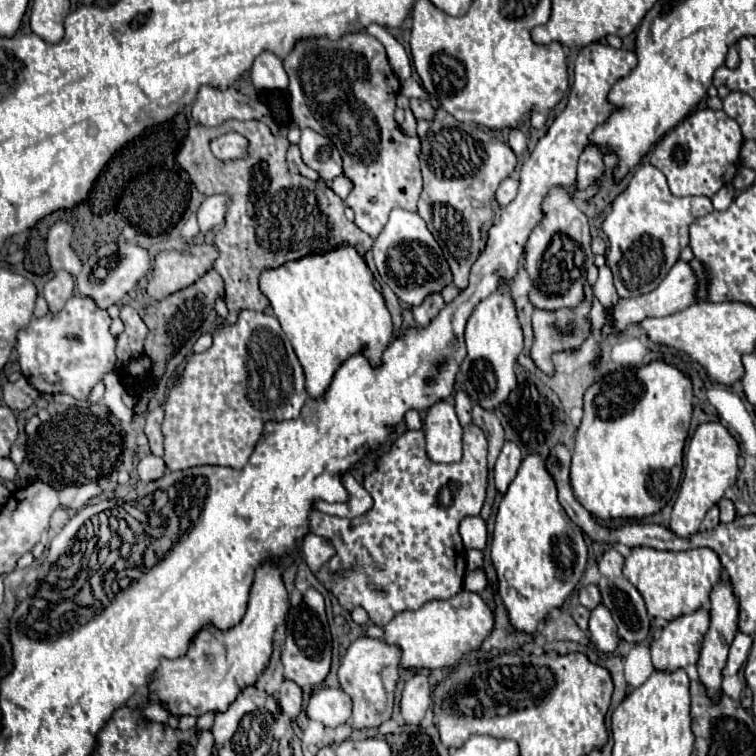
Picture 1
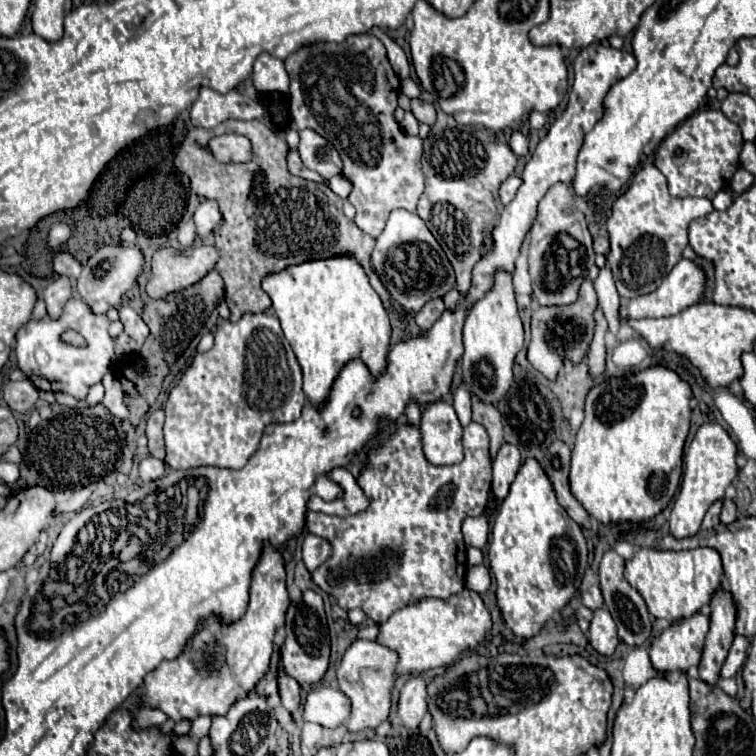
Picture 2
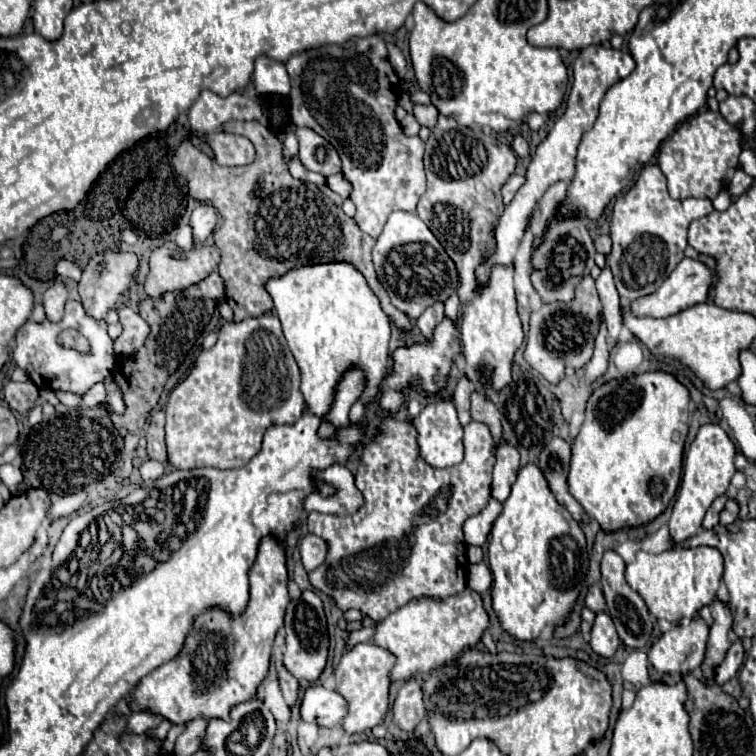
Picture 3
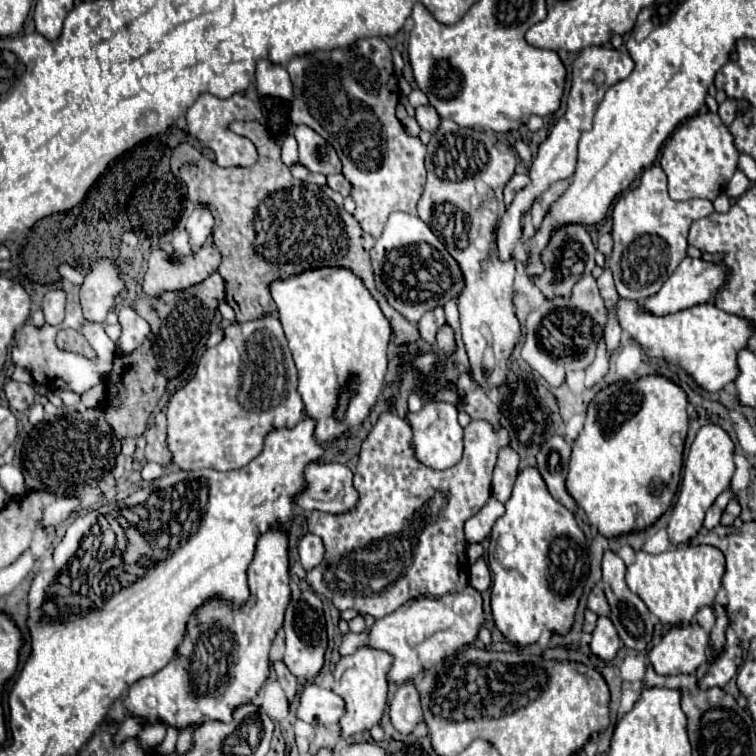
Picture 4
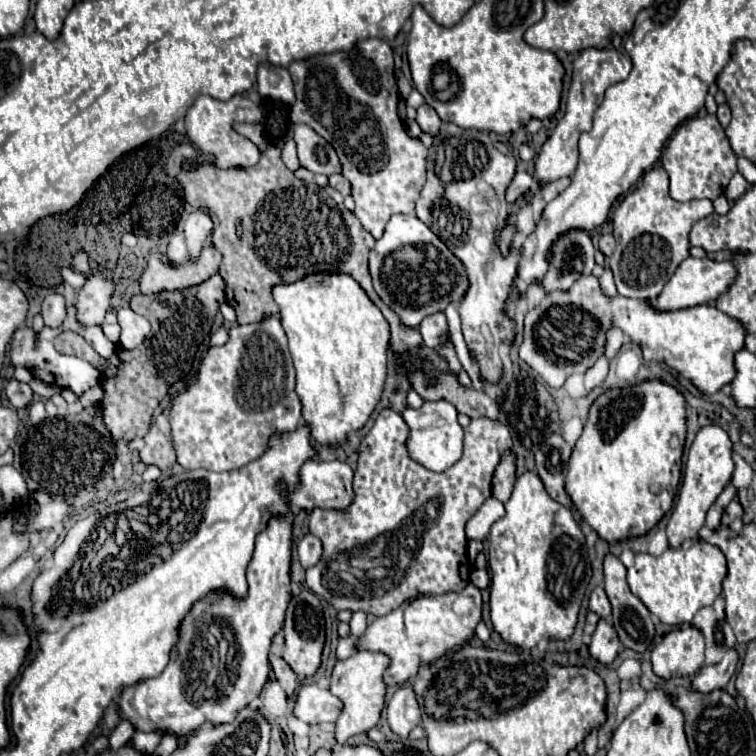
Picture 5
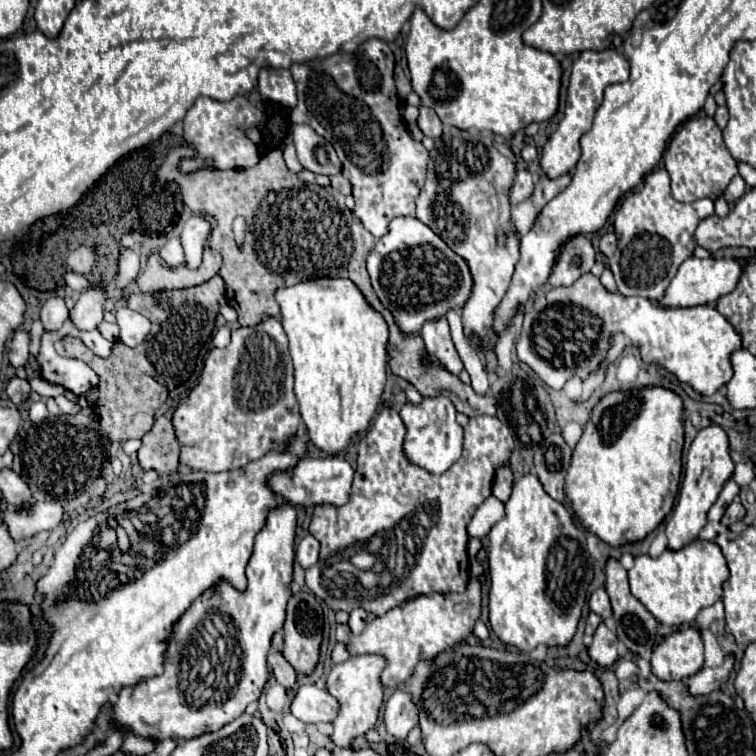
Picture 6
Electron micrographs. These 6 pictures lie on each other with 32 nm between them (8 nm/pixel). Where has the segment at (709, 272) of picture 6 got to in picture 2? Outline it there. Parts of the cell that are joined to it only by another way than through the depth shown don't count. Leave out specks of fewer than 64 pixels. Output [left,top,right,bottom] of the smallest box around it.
[618,260,706,324]

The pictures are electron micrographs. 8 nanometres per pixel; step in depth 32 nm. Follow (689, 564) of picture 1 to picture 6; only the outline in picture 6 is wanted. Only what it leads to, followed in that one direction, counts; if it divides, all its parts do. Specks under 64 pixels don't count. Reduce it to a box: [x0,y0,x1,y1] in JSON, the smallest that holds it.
[628,540,728,626]

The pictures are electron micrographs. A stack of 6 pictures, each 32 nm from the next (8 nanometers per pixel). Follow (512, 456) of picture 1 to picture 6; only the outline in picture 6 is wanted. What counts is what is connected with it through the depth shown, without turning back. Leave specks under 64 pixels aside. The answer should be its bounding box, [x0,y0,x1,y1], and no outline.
[492,464,512,502]

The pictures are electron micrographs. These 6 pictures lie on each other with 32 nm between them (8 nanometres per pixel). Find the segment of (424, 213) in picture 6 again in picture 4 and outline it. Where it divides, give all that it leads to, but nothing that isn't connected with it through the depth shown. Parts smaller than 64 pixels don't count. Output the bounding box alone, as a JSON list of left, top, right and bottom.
[418,118,522,390]

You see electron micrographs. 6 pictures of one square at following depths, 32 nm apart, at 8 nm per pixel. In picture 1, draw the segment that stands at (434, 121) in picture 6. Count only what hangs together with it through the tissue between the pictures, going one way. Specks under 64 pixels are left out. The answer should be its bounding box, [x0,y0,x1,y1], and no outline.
[410,98,434,118]

